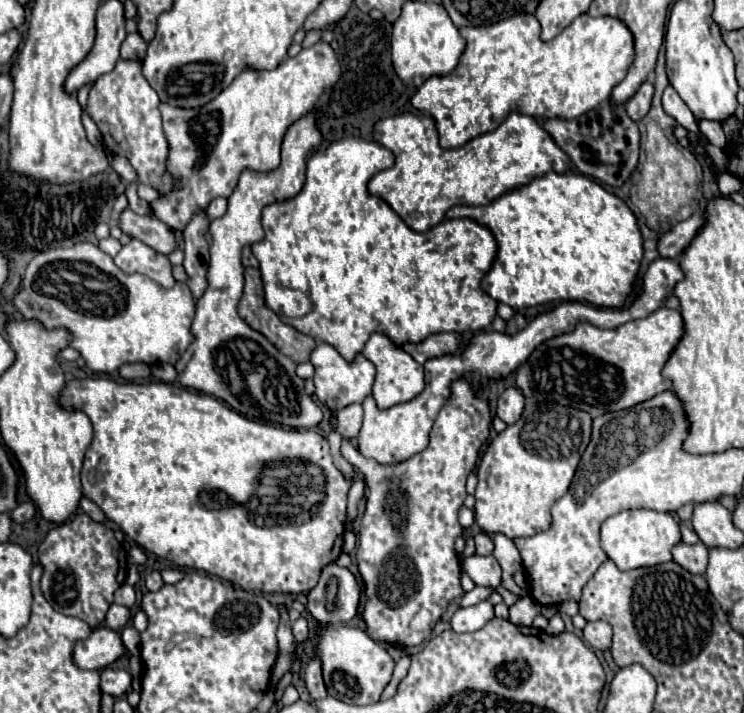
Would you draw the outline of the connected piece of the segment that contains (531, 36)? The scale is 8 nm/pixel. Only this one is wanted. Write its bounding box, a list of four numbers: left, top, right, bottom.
[413,12,635,150]

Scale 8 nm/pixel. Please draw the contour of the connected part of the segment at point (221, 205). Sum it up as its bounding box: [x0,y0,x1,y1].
[207,198,227,218]

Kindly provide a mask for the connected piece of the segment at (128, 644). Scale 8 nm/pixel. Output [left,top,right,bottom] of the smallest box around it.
[121,626,139,654]

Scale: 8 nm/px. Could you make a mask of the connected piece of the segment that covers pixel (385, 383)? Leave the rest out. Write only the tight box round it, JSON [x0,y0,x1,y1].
[363,334,423,408]

